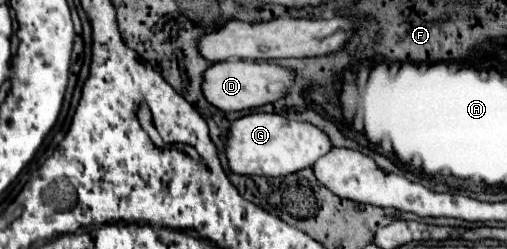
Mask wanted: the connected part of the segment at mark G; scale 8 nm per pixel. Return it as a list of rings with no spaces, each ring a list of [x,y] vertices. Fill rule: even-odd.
[[[254,112],[238,118],[230,126],[228,144],[226,144],[228,166],[232,172],[246,176],[266,176],[266,178],[288,176],[304,168],[312,168],[318,158],[328,154],[328,150],[332,150],[330,138],[314,124],[286,120],[284,116],[264,114],[264,112]]]

